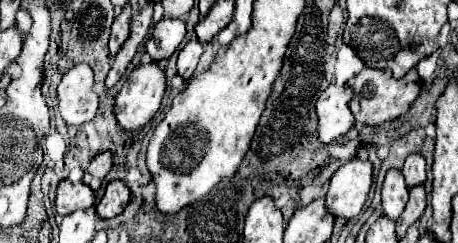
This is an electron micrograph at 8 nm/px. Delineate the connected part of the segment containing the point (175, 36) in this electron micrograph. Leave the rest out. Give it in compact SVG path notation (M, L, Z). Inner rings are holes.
M163 18L161 22L155 24L153 34L145 44L145 50L151 54L153 60L163 60L163 58L169 58L177 50L183 38L185 38L185 22Z

